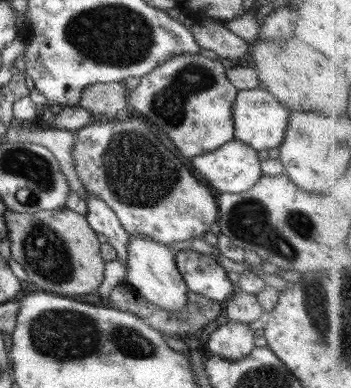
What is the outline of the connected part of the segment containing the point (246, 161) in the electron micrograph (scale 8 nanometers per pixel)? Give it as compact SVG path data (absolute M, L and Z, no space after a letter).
M235 138L217 148L217 152L207 152L203 156L193 158L191 166L199 174L199 179L215 192L216 195L219 192L231 192L231 194L245 192L245 190L253 188L257 183L257 179L263 175L260 160L257 158L257 151Z

